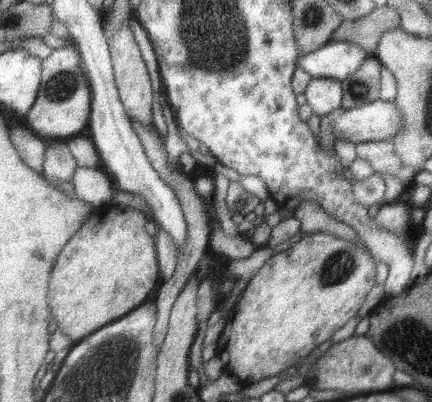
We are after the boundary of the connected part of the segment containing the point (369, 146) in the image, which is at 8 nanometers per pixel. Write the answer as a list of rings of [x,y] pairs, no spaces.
[[[392,139],[361,142],[356,144],[356,153],[359,158],[371,164],[376,174],[392,174],[400,178],[405,187],[414,180],[416,171],[409,166],[403,166],[401,158],[395,152]]]

